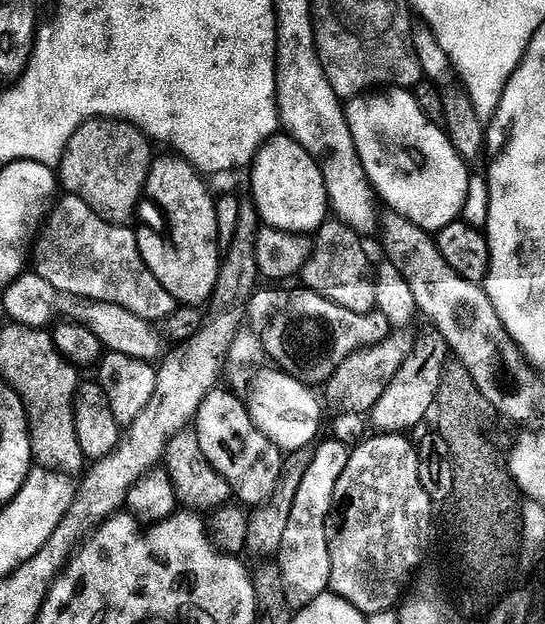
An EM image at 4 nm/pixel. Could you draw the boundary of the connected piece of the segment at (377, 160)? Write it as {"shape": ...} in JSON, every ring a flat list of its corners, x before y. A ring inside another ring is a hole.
{"shape":[[411,89,369,92,351,99,346,113,368,181,391,213,429,232,440,231,463,215,470,167,460,158,447,133,424,114]]}

